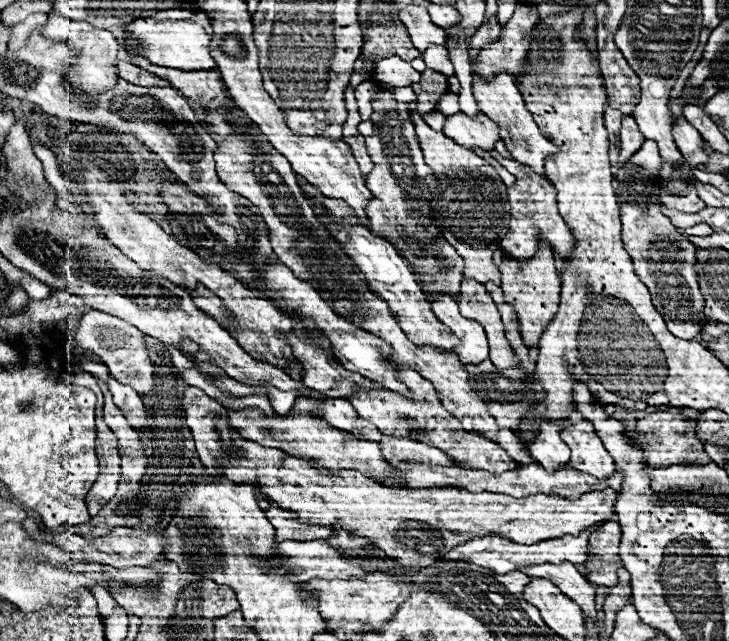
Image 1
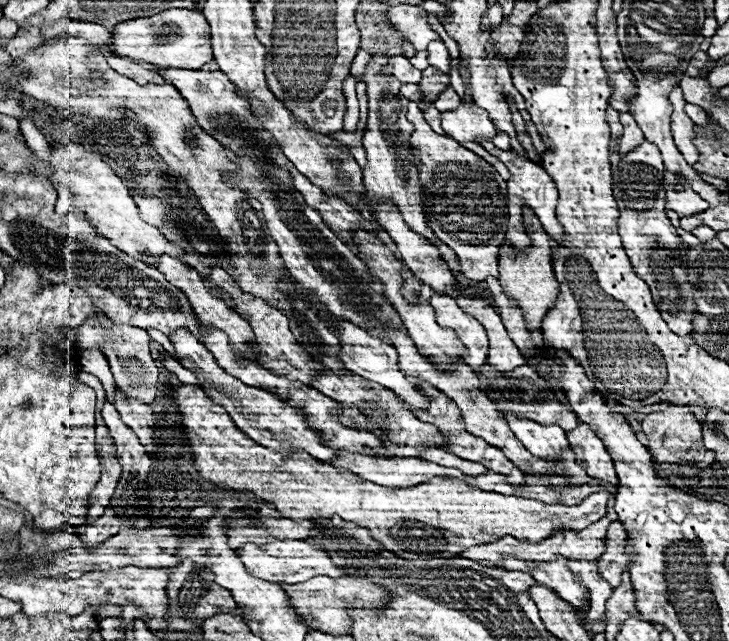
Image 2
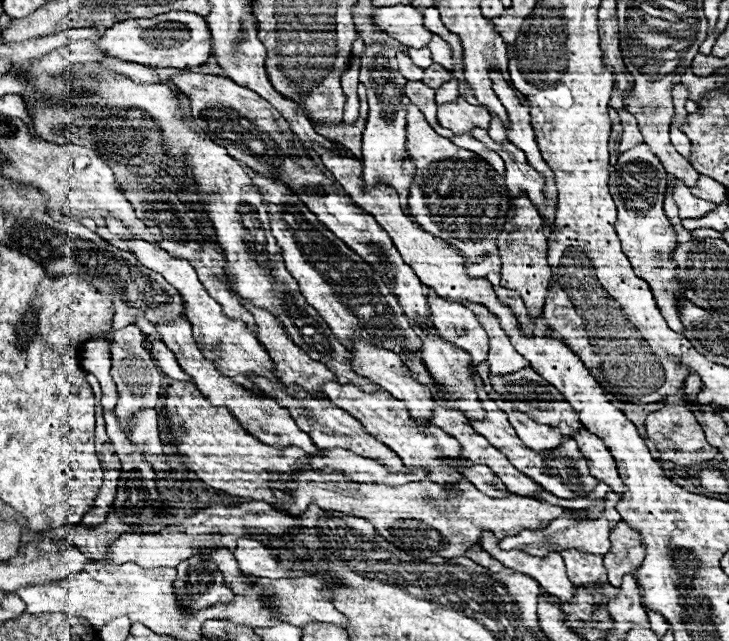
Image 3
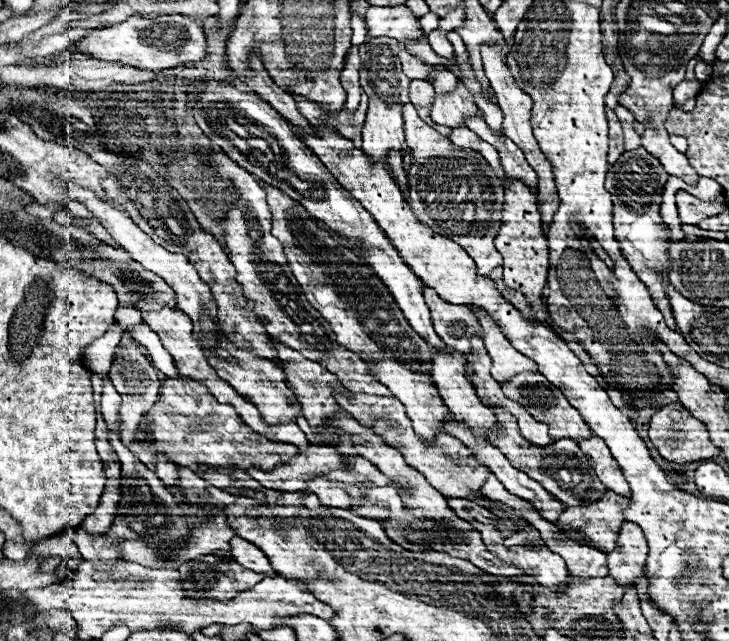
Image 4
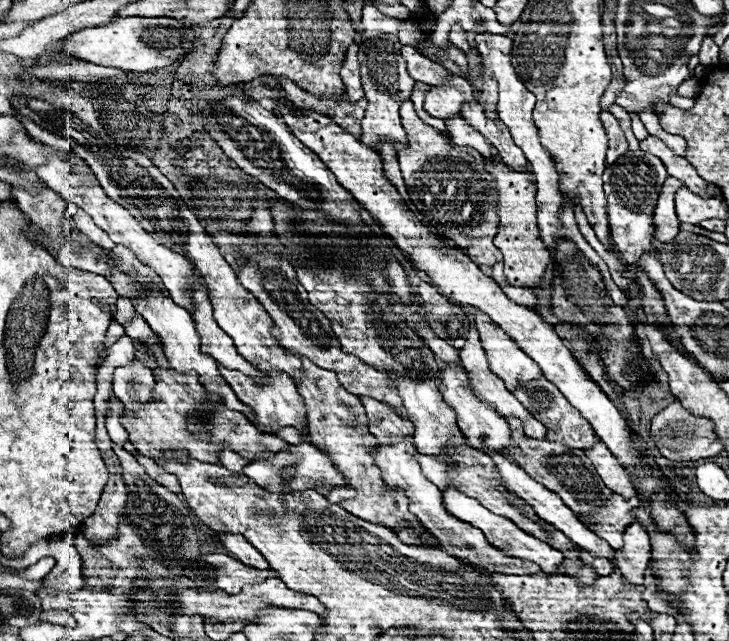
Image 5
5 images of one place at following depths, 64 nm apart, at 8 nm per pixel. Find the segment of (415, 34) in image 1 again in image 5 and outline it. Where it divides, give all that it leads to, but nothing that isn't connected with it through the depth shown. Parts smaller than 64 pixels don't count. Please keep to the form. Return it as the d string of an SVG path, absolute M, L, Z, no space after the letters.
M370 2L362 8L362 30L364 30L364 38L376 38L380 34L394 34L394 36L398 36L398 28L404 22L408 22L408 20L384 16Z

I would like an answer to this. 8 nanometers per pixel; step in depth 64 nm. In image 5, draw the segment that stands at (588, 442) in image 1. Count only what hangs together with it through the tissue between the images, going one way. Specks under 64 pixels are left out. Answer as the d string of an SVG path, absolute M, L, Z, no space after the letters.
M596 442L592 448L586 448L584 450L586 456L592 460L596 472L600 474L602 482L612 490L612 492L618 492L620 496L624 498L632 498L636 496L634 494L634 488L630 484L630 478L626 476L626 470L618 464L618 460L610 454L610 450L602 444L602 442Z

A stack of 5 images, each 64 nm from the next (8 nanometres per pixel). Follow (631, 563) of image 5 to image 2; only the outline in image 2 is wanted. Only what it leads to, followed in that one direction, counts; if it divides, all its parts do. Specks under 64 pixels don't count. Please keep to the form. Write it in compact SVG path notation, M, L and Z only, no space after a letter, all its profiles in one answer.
M620 522L610 524L606 538L604 538L606 550L596 560L602 580L606 580L612 588L620 584L620 574L626 570L626 564L628 564L626 554L624 554L624 540L626 540L624 526Z

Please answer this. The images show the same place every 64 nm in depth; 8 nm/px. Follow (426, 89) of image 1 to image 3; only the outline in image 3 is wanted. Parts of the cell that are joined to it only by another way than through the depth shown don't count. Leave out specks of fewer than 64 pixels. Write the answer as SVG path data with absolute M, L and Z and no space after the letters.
M440 66L440 70L424 70L424 84L428 86L428 88L432 88L432 90L438 90L444 82L448 82L450 80L450 72L448 70L444 70L442 66Z

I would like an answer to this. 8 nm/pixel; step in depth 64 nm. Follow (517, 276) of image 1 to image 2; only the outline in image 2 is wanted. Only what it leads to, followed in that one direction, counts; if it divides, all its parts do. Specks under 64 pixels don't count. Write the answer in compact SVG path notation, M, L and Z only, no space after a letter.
M528 208L524 212L524 224L530 232L534 248L530 248L530 252L514 252L514 248L510 248L508 244L500 246L500 286L504 288L508 298L518 302L526 322L526 330L534 334L540 330L544 316L558 300L558 280L552 270L552 242L538 224L534 212L530 212Z

